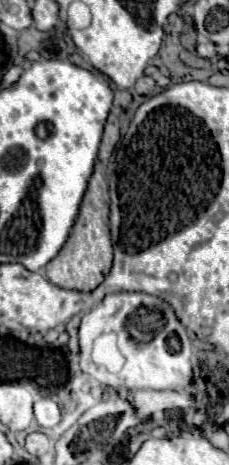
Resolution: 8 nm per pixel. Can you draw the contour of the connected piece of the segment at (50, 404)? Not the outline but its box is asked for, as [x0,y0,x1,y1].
[35,398,61,430]

